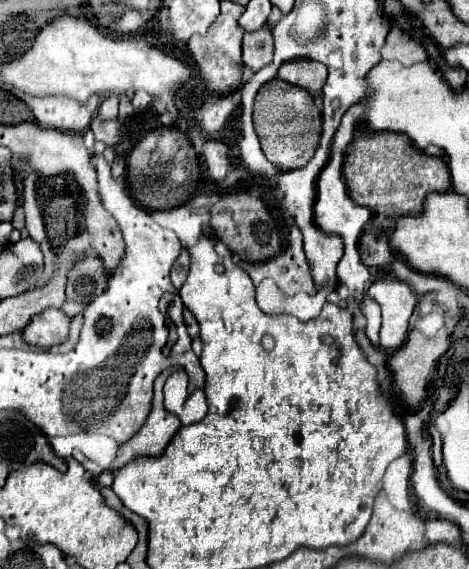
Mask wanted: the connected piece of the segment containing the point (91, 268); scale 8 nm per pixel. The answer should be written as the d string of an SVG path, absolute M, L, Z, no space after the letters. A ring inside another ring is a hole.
M89 254L73 266L67 280L67 300L89 304L95 296L107 290L107 272L103 262Z

